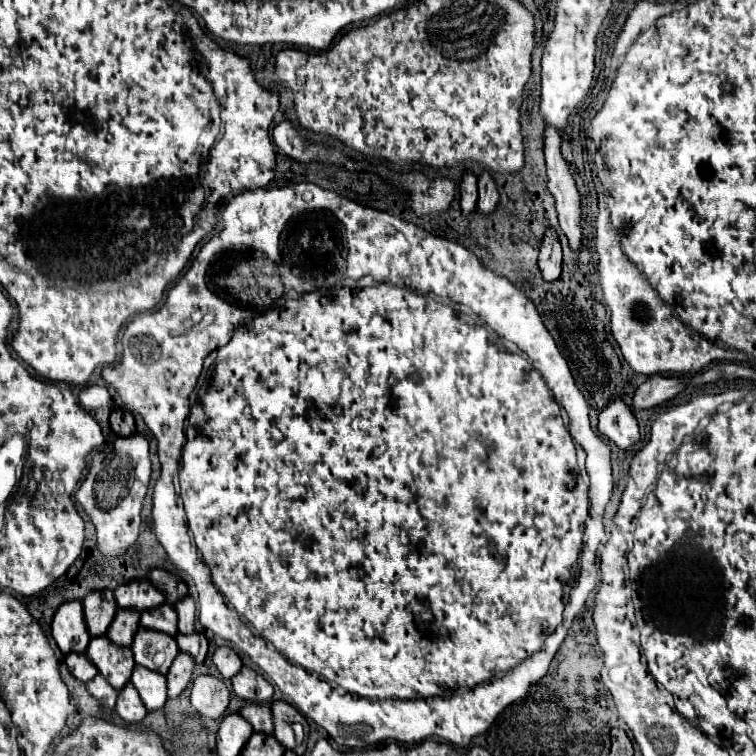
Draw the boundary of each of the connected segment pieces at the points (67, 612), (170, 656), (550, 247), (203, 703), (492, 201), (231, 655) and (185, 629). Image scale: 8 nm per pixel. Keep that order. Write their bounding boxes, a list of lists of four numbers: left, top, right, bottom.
[[51,602,91,656],[131,628,179,676],[539,230,561,282],[189,676,229,720],[477,172,499,216],[213,648,243,680],[177,598,195,634]]

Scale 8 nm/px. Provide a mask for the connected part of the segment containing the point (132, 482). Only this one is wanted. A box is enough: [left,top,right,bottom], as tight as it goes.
[75,434,151,560]

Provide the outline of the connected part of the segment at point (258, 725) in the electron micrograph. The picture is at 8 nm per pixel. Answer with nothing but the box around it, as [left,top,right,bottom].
[241,704,273,736]

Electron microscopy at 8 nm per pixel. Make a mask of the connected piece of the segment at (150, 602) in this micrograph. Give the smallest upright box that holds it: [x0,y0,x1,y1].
[113,580,165,612]

